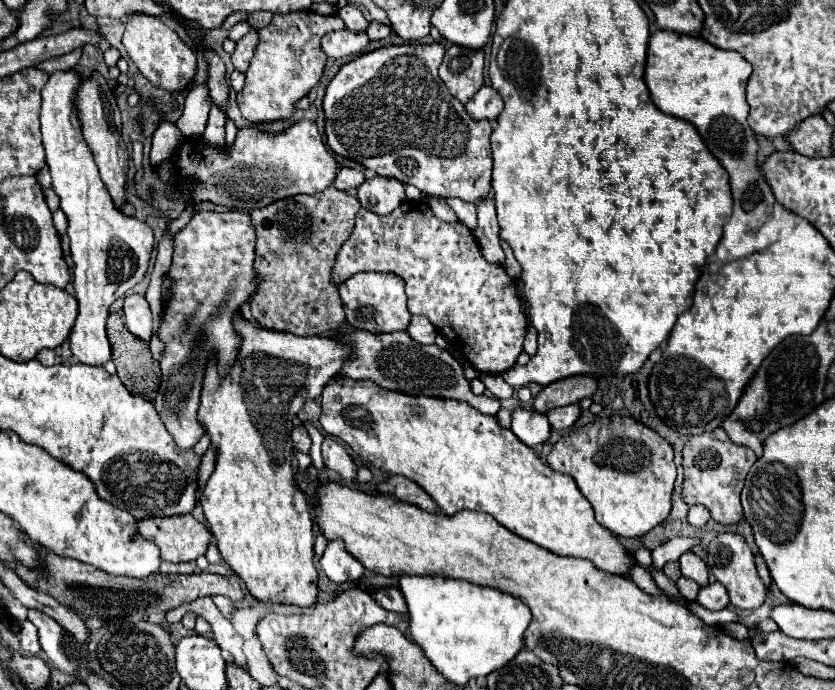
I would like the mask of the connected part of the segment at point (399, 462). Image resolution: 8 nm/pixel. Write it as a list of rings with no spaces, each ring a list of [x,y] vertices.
[[[337,374],[323,388],[319,422],[327,434],[347,442],[361,460],[387,474],[399,474],[419,484],[443,514],[457,514],[459,510],[487,512],[513,534],[555,554],[585,558],[609,574],[627,574],[633,564],[615,536],[597,524],[591,504],[581,496],[571,476],[551,470],[533,448],[519,444],[519,438],[511,430],[501,428],[495,416],[485,416],[465,402],[391,392],[379,388],[373,380],[351,380]]]

